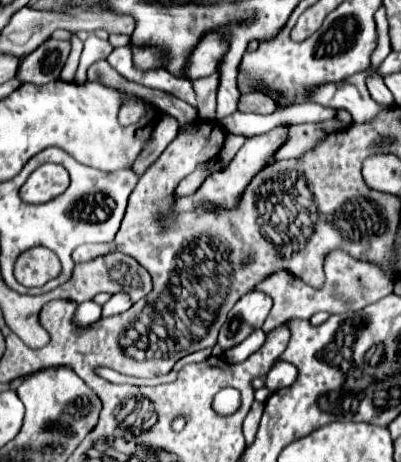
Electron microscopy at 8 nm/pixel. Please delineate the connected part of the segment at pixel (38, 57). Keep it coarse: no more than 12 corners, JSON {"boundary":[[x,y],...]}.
{"boundary":[[44,41],[20,61],[20,83],[46,85],[60,77],[68,41]]}

